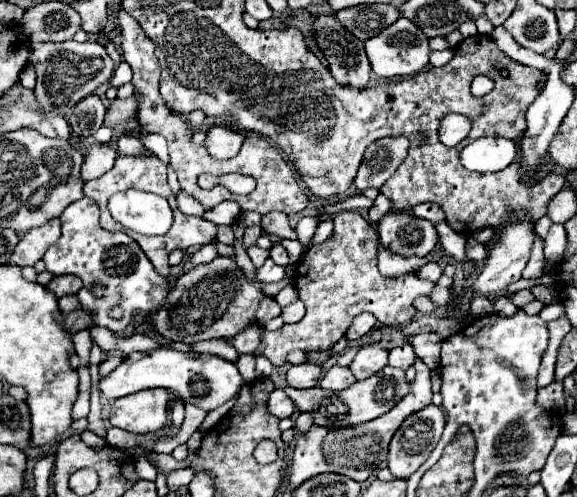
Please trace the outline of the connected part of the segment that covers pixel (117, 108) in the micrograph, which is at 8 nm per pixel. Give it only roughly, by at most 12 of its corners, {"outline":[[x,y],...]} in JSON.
{"outline":[[115,99],[105,125],[115,127],[137,115],[137,99]]}

